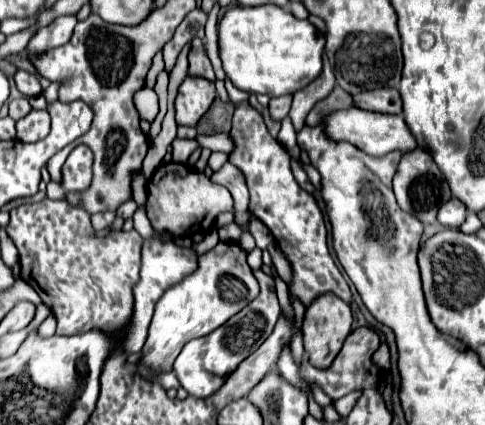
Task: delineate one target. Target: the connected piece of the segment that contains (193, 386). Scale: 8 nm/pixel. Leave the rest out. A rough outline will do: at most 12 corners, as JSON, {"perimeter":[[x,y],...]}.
{"perimeter":[[254,270],[258,298],[174,362],[182,388],[212,396],[272,334],[274,278]]}

